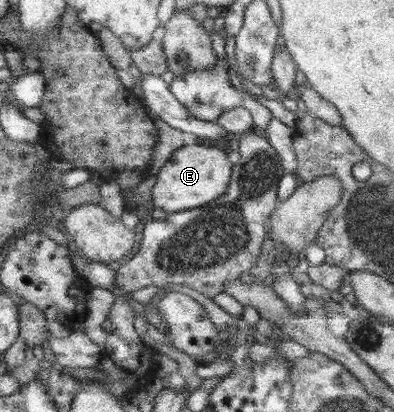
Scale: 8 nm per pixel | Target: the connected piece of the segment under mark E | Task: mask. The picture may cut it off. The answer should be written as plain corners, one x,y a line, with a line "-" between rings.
200,144
183,146
157,175
159,183
154,189
155,206
170,214
207,206
227,193
235,168
236,164
229,159
229,153
225,149

